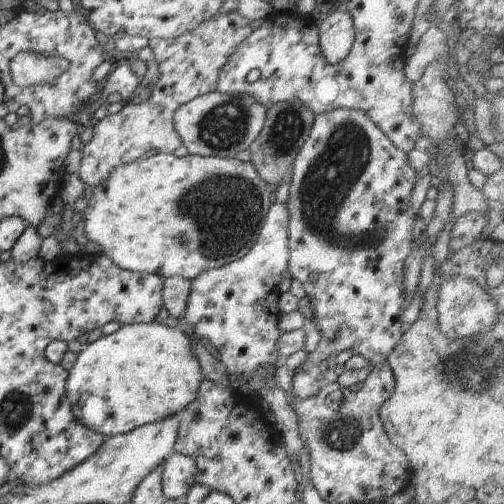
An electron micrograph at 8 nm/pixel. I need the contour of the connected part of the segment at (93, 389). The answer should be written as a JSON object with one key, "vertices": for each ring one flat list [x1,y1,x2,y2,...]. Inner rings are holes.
{"vertices":[[157,321,121,325,111,335,106,335,91,344,84,345,77,361,68,371,65,391,70,401,74,418,105,438,132,432,135,428,155,423,182,411,196,400,204,380,201,366,193,353,193,342,181,327,169,327]]}

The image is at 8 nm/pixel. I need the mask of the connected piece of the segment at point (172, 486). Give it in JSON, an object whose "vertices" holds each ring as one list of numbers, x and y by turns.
{"vertices":[[175,452,162,466,161,483,166,500,183,500,196,484,195,476,198,470,195,460]]}

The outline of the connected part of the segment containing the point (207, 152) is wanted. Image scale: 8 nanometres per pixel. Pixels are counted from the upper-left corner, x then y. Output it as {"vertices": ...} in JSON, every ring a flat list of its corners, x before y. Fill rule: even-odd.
{"vertices":[[214,90,179,106,173,114,173,123,188,154,234,159,238,152,249,150,249,146,254,142,254,139,258,138,264,126,266,115,267,108,262,103,255,101,252,95,222,94,220,91]]}

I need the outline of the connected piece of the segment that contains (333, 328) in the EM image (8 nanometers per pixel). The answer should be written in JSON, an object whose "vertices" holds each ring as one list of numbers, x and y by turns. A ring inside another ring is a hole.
{"vertices":[[337,108,333,111,328,111,327,113,320,113,319,115,316,115,313,120,313,125,310,131,310,134,308,135,308,138,306,139,306,142,302,145,302,148,298,151,298,154,296,155,294,164,293,164,293,173,291,176,290,181,290,188,289,188,289,198,287,200,286,206,289,212,289,231,288,231,288,238,289,238,289,249,290,249,290,256,289,256,289,263,288,263,288,270,289,270,289,276,293,279,299,280,302,283,303,289,305,290,306,296,308,296,308,300,310,300,310,304,312,304,312,308,314,308,313,311,313,320,316,322,317,328,320,332,322,332,322,339,319,342,318,347,313,353,310,353,308,355,308,358,306,361,304,361,300,368,296,370,298,371,306,371,306,372,313,372,317,373,318,371,318,364,322,362,323,360,327,360,329,356,332,356,334,353,340,353,343,350,351,350,354,352,354,354,358,354,360,356,363,356,366,358,366,360,369,360,372,365,379,365,384,362,386,362,388,356,390,356,390,353,392,352,392,349,400,342,400,339,402,338,402,335,404,334,407,327,404,324,401,324,400,316,402,314,403,304,405,303,405,285,403,284,403,268,405,265,405,260,408,258,408,255,411,253,411,251,414,249,416,243,413,242,413,238,411,237,411,230,412,225,414,224,416,215,414,214,412,208,410,208,408,201,410,199,410,194,412,194,412,188,414,186,414,183,416,181,416,174,414,173,414,169,412,166,408,163,407,160,407,153,402,152,397,146,394,146,388,138,386,138,386,135,371,121,371,118,364,112,364,111,356,111,354,109,345,109,345,108],[382,290,394,290,394,294,390,294,390,298,382,298,382,294,378,294,378,292,382,292]]}

